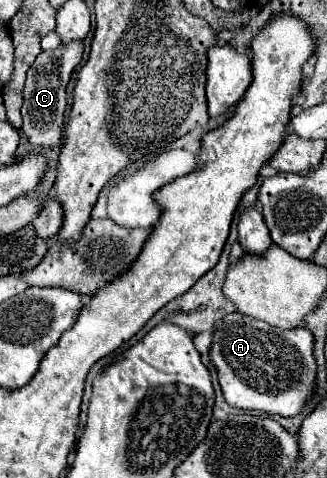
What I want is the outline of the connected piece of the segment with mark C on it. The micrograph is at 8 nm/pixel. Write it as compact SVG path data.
M70 41L52 51L42 51L32 67L28 69L28 79L24 87L22 105L22 131L38 151L52 151L58 147L64 133L64 109L66 109L66 85L74 67L82 61L84 45L82 41Z

